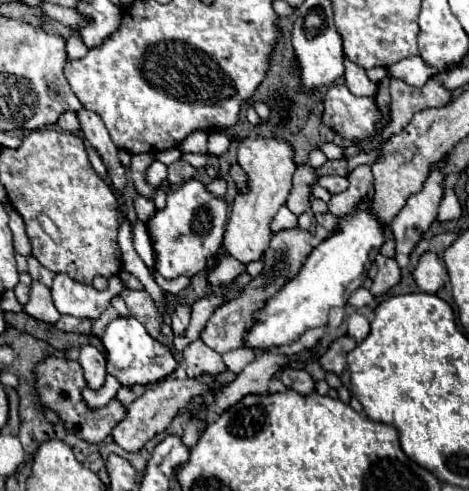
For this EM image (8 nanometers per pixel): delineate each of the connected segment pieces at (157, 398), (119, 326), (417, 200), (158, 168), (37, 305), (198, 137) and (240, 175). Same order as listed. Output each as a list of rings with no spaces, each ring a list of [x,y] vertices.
[[[225,371],[225,373],[217,373],[217,375],[199,375],[199,377],[193,377],[193,379],[167,379],[167,381],[161,381],[157,385],[151,385],[139,399],[135,399],[129,407],[127,407],[127,417],[115,425],[113,429],[113,441],[123,447],[125,451],[139,451],[143,449],[143,445],[153,439],[155,435],[163,433],[171,421],[175,419],[175,415],[185,409],[185,405],[193,399],[193,397],[199,397],[199,395],[205,395],[207,391],[217,391],[225,385],[229,385],[233,379],[237,377],[237,373],[233,371]]]
[[[133,317],[113,319],[103,333],[103,345],[107,349],[107,371],[115,375],[125,387],[133,387],[137,383],[139,385],[157,383],[169,373],[173,373],[173,369],[177,367],[177,361],[171,355],[171,351],[163,343],[153,339],[147,333],[147,329]]]
[[[445,161],[433,165],[433,173],[429,181],[425,181],[425,189],[421,193],[409,197],[405,209],[395,217],[391,231],[397,241],[397,253],[411,253],[419,243],[421,235],[429,229],[429,225],[437,217],[437,207],[443,197],[443,169]]]
[[[155,161],[155,163],[149,167],[149,171],[147,171],[147,181],[149,181],[153,187],[157,187],[157,185],[161,185],[161,181],[165,181],[165,179],[167,179],[167,165],[161,163],[161,161]]]
[[[35,281],[33,287],[31,287],[31,295],[29,295],[29,303],[25,305],[23,309],[27,315],[39,319],[39,321],[45,321],[45,323],[57,323],[61,313],[55,309],[53,305],[53,299],[51,299],[51,291]]]
[[[193,131],[185,141],[179,145],[181,153],[207,153],[207,131]]]
[[[237,163],[229,167],[229,177],[233,179],[237,193],[245,193],[247,191],[247,173]]]

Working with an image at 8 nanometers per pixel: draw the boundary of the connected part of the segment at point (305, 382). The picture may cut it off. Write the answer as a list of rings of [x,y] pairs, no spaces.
[[[285,367],[281,371],[281,381],[287,389],[293,389],[297,391],[299,395],[309,395],[313,393],[315,385],[313,385],[313,379],[309,377],[309,373],[305,369],[291,369],[291,367]]]

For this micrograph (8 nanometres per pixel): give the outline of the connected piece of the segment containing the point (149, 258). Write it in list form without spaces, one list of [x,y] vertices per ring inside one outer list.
[[[137,221],[133,225],[133,243],[135,243],[135,249],[141,255],[143,263],[147,265],[147,269],[151,269],[153,267],[153,247],[151,247],[149,233],[141,221]]]

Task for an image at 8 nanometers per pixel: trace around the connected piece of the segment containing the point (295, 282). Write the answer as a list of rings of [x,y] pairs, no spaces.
[[[369,199],[357,205],[355,213],[337,221],[337,231],[313,249],[295,279],[287,281],[267,303],[255,313],[255,325],[245,333],[245,345],[255,351],[269,351],[291,345],[307,329],[327,325],[329,311],[343,307],[349,295],[361,287],[371,263],[375,261],[385,239],[385,227],[369,213]]]

